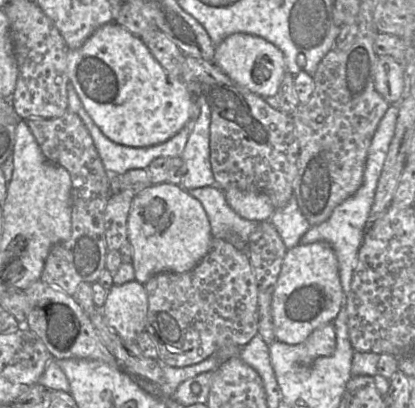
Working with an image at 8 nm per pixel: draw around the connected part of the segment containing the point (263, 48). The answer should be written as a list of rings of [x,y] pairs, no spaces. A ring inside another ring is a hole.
[[[235,33],[215,48],[213,63],[233,82],[263,98],[274,97],[287,72],[282,51],[271,42],[251,34]]]

